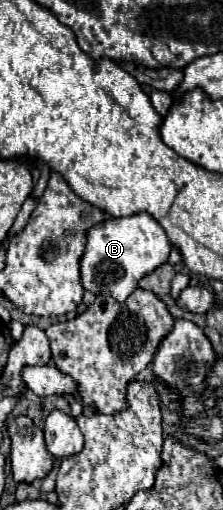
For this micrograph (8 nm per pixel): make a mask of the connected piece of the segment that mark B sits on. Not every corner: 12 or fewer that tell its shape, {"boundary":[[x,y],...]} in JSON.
{"boundary":[[148,213],[88,231],[84,289],[124,303],[168,263],[172,243]]}

